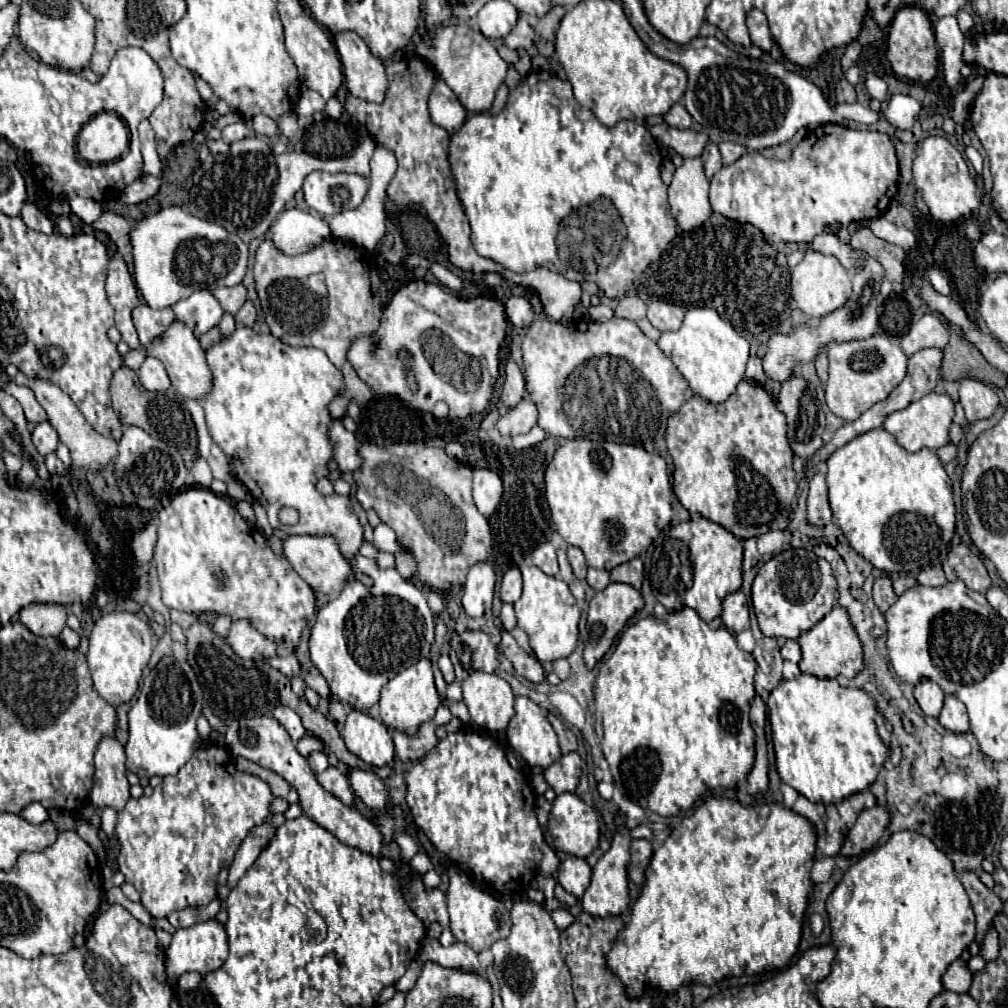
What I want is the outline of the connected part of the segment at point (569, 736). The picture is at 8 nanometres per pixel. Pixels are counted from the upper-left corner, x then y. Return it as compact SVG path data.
M547 714L547 718L549 718L549 722L551 722L551 726L555 728L555 732L557 732L557 736L559 736L559 744L561 744L561 754L569 754L569 752L575 752L577 750L577 738L575 738L575 734L555 716L555 714Z

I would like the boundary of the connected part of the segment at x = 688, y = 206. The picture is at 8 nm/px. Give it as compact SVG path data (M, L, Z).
M699 156L685 158L683 164L675 170L673 182L669 184L669 212L671 216L675 216L683 231L699 228L713 214L709 204L709 178L703 172L703 160Z

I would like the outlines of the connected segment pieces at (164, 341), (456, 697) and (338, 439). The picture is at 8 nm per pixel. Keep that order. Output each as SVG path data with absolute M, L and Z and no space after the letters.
M181 320L171 322L165 328L165 332L161 332L149 346L139 346L129 356L125 356L125 366L129 366L131 370L137 370L139 368L139 362L145 356L155 356L155 358L159 358L165 364L167 374L171 378L171 384L175 386L175 390L183 398L201 398L211 388L211 372L207 370L205 352L201 348L197 336L193 334L193 330L185 322L181 322Z
M455 680L448 685L446 690L447 700L443 703L444 706L450 707L453 703L462 701L461 682Z
M335 420L329 430L331 442L335 442L335 462L339 464L339 470L343 473L353 472L362 464L359 456L359 442L353 432L349 432L341 420Z

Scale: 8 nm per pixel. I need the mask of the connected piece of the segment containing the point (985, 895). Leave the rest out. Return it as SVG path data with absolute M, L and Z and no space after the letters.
M963 874L961 884L967 890L967 896L971 900L971 908L973 908L975 918L977 918L977 938L975 940L983 942L983 936L985 936L987 926L991 924L993 916L1003 910L1003 900L993 890L989 890L977 878L977 874Z

